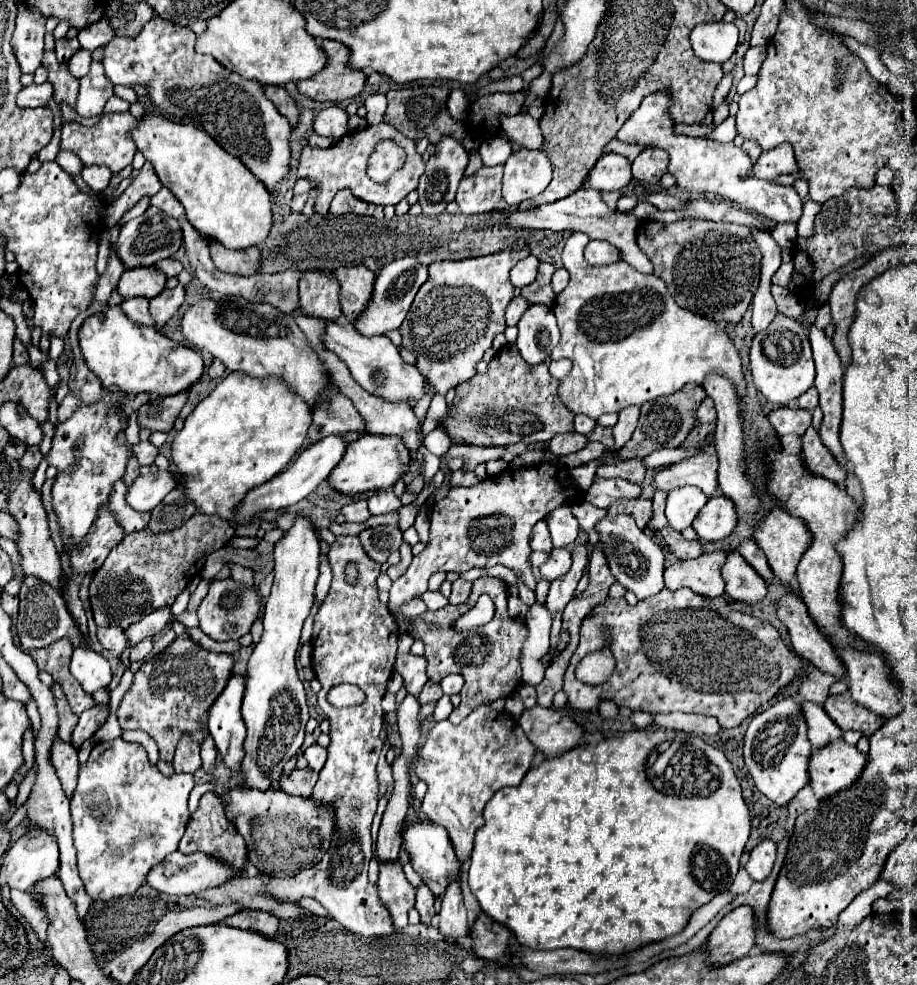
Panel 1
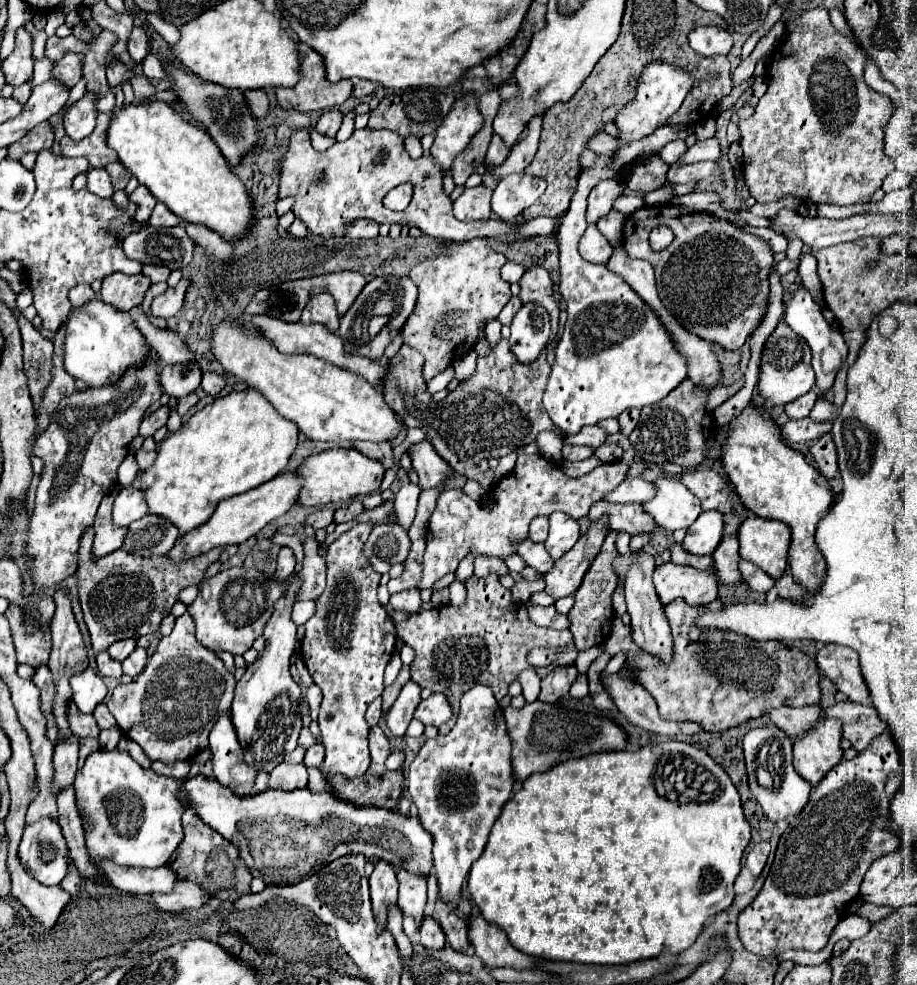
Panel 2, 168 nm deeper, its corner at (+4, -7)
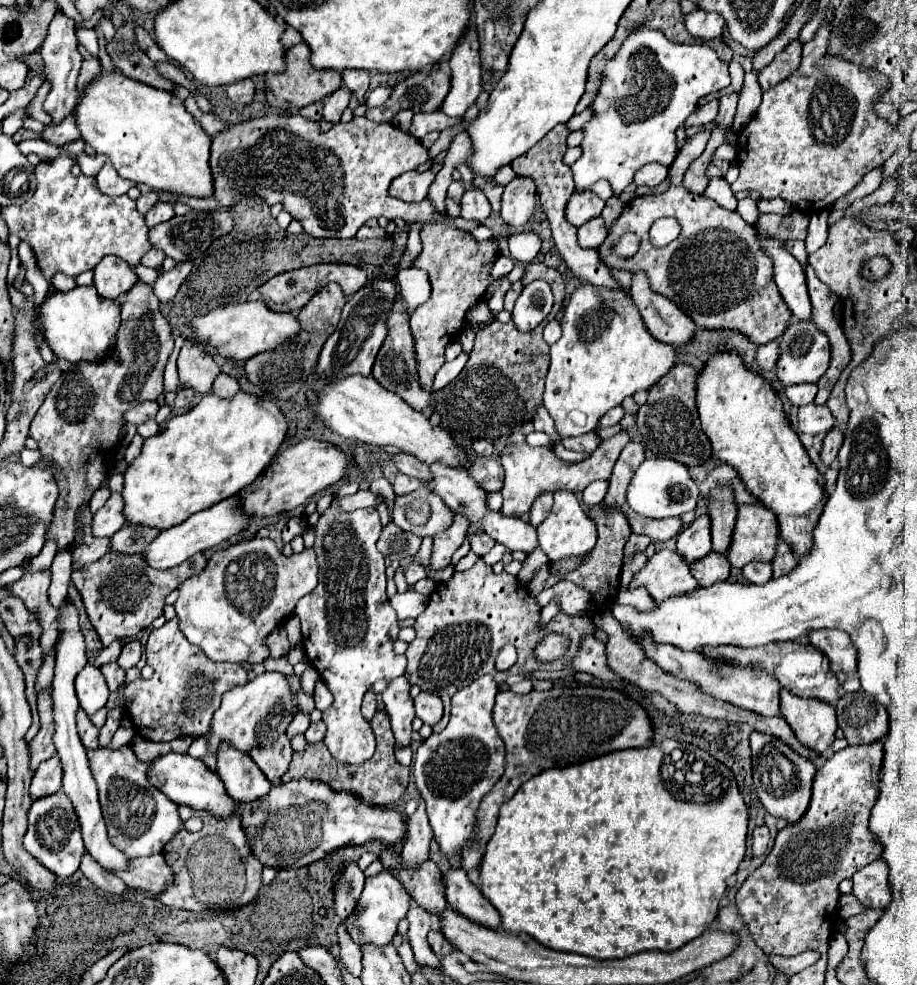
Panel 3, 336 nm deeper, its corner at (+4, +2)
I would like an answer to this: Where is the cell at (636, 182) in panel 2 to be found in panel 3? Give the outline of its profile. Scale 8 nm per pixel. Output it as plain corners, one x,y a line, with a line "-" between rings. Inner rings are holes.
648,163
642,169
636,171
634,175
634,183
636,185
648,185
648,187
656,187
660,185
668,175
668,167
660,165
660,163

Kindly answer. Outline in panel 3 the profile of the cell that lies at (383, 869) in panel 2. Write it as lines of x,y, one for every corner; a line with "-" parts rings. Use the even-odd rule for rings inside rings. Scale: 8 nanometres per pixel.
384,869
382,873
378,875
372,875
372,877
366,877
366,887
362,891
362,897
354,909
354,913
350,915
350,919
344,921
348,933
352,935
352,939
358,943
358,945
364,945
364,943
374,943
374,945
386,945
392,941
392,937
396,935
396,927
398,927
398,921
406,917
408,913
408,907
410,907
410,901
412,897
408,897
402,881
396,877
394,871
390,869

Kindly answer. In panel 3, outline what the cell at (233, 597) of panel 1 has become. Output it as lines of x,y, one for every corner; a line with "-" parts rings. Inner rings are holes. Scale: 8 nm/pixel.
252,539
242,541
226,551
218,551
210,557
206,569
180,585
180,597
174,603
180,629
186,639
198,645
212,661
234,661
234,663
262,663
268,657
268,649
264,647
264,637
278,627
284,619
288,619
294,611
294,605
300,597
312,593
318,585
318,565
314,549
306,549
298,555
284,557
272,539

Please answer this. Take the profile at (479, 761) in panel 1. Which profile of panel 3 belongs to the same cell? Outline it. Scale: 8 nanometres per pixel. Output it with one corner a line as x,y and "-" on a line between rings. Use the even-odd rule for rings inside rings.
488,675
478,677
476,681
472,681
472,685
460,689
452,697
452,717
446,729
424,739
414,755
412,775
416,781
416,789
426,803
434,839
438,841
440,851
446,857
456,855
472,845
478,825
476,809
488,795
488,791
492,791
494,775
496,779
500,779
500,775
504,773
506,749
492,721
496,693
498,685

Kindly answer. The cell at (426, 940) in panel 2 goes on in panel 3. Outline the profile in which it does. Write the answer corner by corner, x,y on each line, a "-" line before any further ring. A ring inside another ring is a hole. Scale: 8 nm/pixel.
432,929
430,933
428,933
428,943
430,943
430,947
432,947
432,951
436,953
436,955
448,955
454,947
448,943
448,939
442,935
442,933
438,933
438,929

